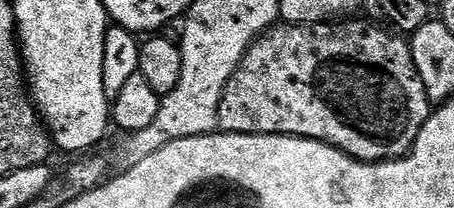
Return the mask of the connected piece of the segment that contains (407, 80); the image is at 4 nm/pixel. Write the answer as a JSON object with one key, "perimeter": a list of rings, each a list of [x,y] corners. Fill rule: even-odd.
{"perimeter":[[[330,21],[328,23],[285,23],[274,26],[265,32],[246,51],[237,66],[237,71],[229,78],[225,86],[223,97],[219,101],[217,114],[218,128],[226,135],[294,135],[297,139],[318,139],[320,143],[329,143],[332,147],[339,148],[344,155],[359,159],[367,163],[380,163],[404,159],[417,143],[423,125],[430,117],[431,104],[427,97],[427,89],[415,69],[413,49],[408,42],[405,43],[400,34],[386,29],[384,26],[376,27],[376,22],[353,23],[357,21]]]}

